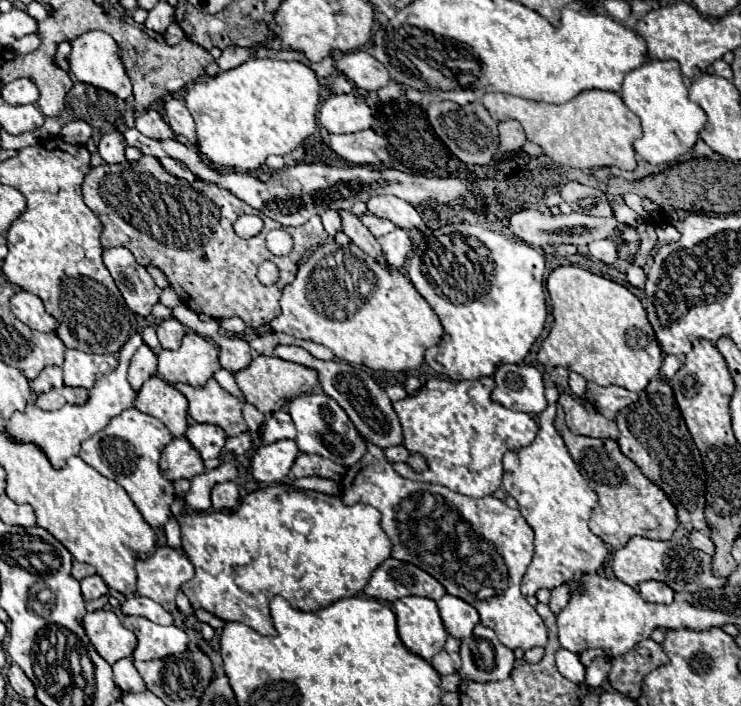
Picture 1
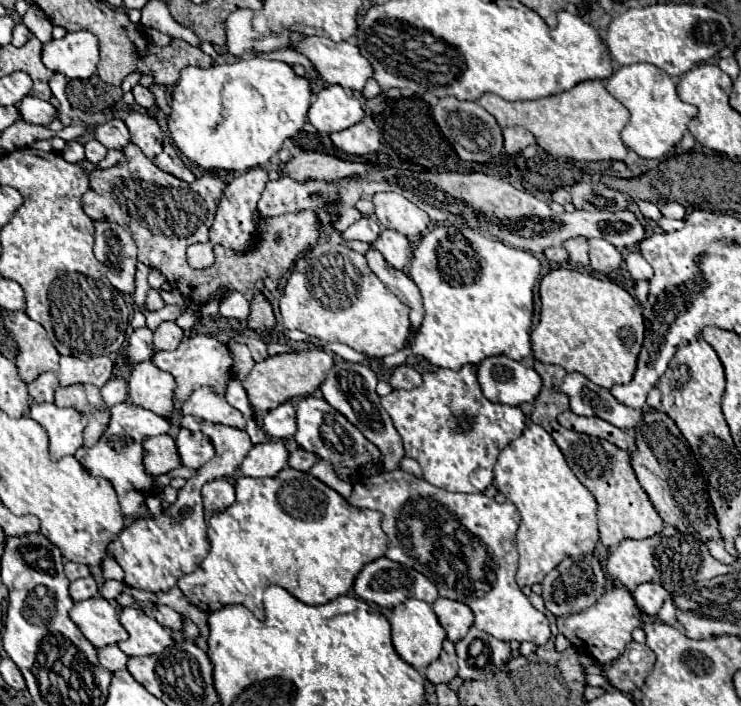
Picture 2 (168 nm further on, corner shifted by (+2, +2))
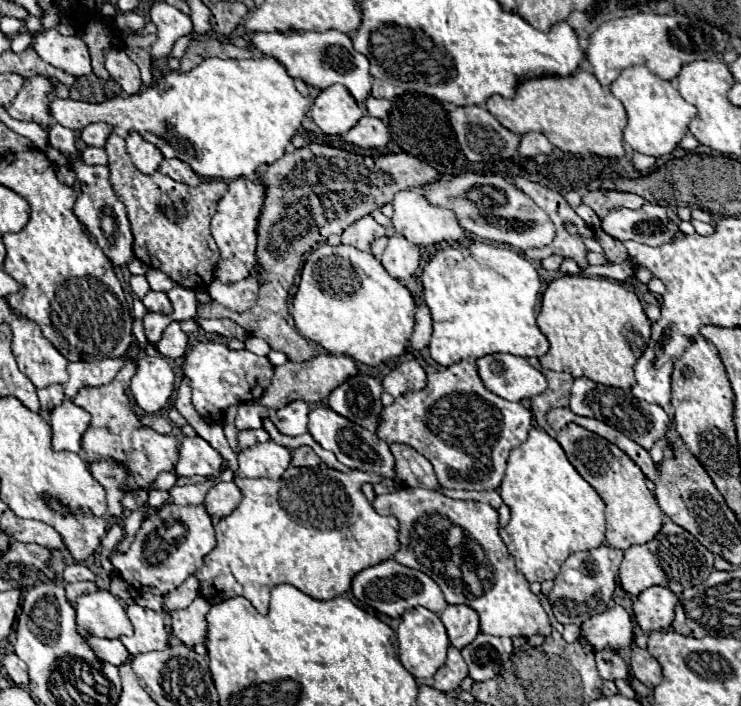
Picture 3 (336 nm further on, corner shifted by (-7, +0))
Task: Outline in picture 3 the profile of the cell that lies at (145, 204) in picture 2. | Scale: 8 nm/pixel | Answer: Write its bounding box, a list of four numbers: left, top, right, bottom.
[106,134,226,288]

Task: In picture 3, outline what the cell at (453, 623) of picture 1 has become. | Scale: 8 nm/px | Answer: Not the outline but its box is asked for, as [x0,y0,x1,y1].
[440,606,480,648]

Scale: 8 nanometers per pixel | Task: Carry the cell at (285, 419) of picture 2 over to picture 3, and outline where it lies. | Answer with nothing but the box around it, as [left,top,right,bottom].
[272,400,308,436]

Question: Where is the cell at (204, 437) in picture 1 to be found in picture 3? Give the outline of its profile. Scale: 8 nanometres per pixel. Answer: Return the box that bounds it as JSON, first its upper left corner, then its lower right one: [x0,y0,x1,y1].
[176,438,224,476]

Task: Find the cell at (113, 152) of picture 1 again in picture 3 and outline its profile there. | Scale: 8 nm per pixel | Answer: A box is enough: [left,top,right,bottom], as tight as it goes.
[82,146,108,164]

